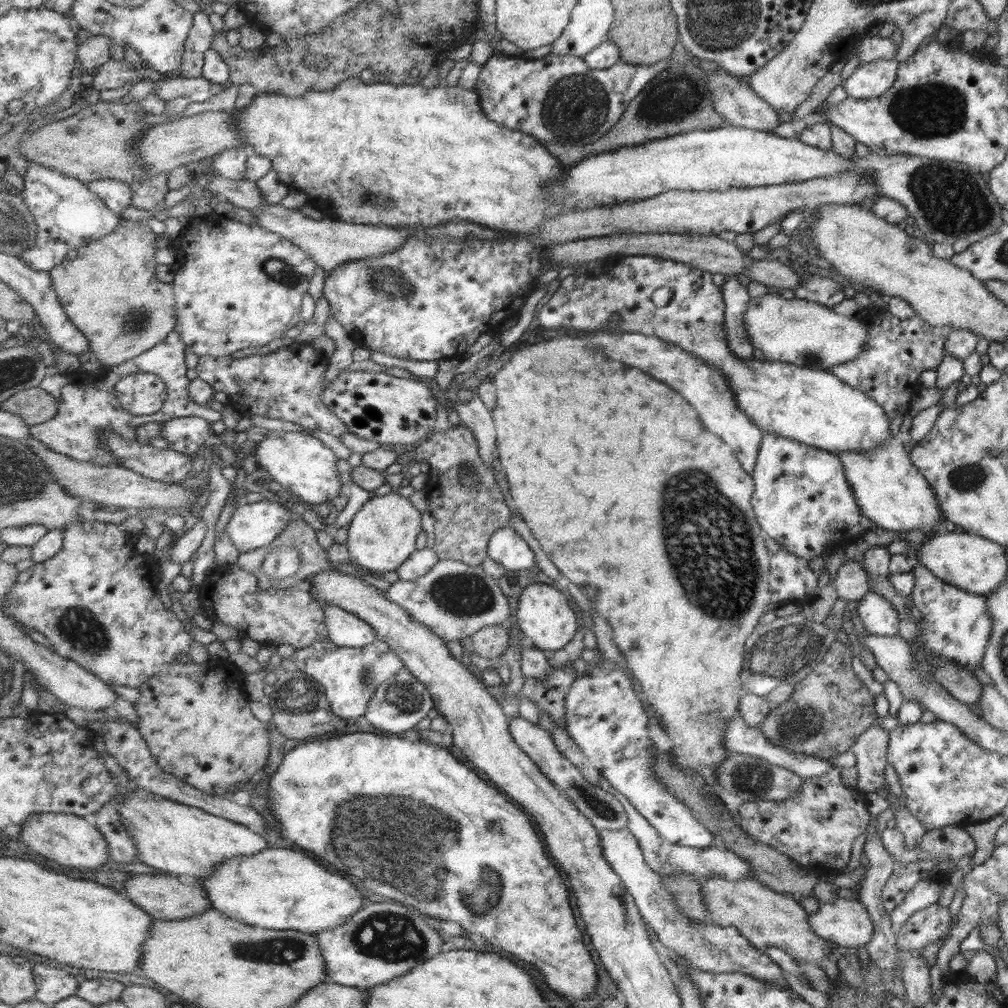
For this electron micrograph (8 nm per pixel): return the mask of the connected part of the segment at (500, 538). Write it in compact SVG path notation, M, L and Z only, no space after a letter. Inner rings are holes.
M510 526L497 530L490 540L489 557L505 569L525 570L537 567L530 544Z

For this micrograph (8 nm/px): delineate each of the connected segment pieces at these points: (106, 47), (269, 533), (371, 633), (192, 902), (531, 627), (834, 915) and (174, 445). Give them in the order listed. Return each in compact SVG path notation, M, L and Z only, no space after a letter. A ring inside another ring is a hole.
M90 35L85 42L79 43L79 54L76 64L82 66L85 73L95 73L104 62L111 60L111 37Z
M269 500L244 503L233 514L225 531L240 553L250 552L273 544L295 518L305 520L306 516L304 512Z
M329 603L323 607L326 611L327 631L337 646L361 648L379 638L374 628L356 614Z
M164 873L163 876L151 876L151 874L135 876L129 882L123 882L122 890L127 898L137 902L143 910L146 910L157 920L181 920L213 909L210 895L200 883L182 878L172 878Z
M547 583L531 584L520 596L517 611L517 626L528 638L528 641L548 653L565 648L580 629L580 618L571 608L567 596Z
M839 897L819 903L816 912L808 914L808 925L819 938L843 947L865 946L874 929L858 900Z
M186 416L172 418L169 422L162 423L160 432L163 439L169 444L169 448L195 456L195 452L203 445L214 440L211 422L199 416Z

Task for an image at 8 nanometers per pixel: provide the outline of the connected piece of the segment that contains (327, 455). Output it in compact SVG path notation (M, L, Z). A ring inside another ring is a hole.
M270 431L255 448L257 464L276 482L283 484L305 502L315 505L329 504L341 494L341 478L337 456L321 440L301 431Z

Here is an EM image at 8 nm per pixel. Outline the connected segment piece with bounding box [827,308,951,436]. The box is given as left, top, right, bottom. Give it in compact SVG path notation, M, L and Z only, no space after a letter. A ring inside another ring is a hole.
M863 308L853 314L866 330L866 341L862 353L850 360L832 366L829 371L841 382L860 390L876 402L886 414L889 430L894 436L901 430L903 416L907 414L911 400L922 388L919 373L935 369L944 355L943 343L950 326L929 326L914 315L905 320L893 316L887 309L867 310Z

